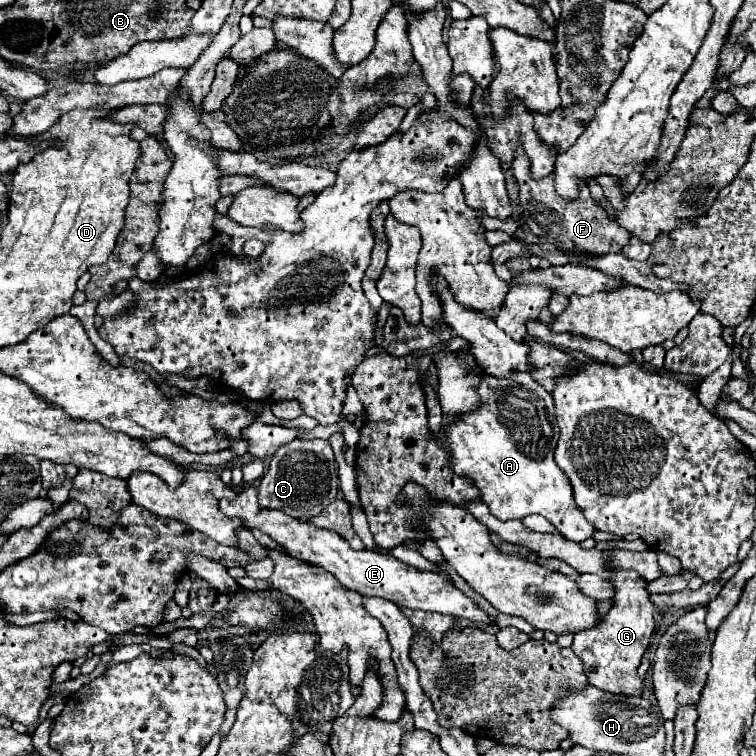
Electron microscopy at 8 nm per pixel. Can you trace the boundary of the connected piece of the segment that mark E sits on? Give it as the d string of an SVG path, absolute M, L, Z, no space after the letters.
M246 486L234 502L222 500L220 508L230 518L232 516L242 518L246 528L258 528L258 530L266 532L272 540L276 540L282 548L286 548L286 552L290 556L304 560L304 562L310 562L314 566L320 566L326 572L334 574L342 586L356 590L362 596L386 598L402 608L430 610L430 612L440 612L440 614L448 614L454 618L466 618L470 622L494 624L494 620L482 608L478 608L478 604L472 598L468 598L448 578L444 578L440 574L418 570L410 564L396 560L390 554L376 554L370 550L352 550L350 544L332 530L320 530L314 524L300 522L288 514L282 514L280 510L260 510L256 486Z

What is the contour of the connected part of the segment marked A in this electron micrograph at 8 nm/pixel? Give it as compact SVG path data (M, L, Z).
M516 372L506 378L482 376L478 388L482 406L450 426L442 426L444 416L432 386L426 382L422 382L422 386L426 392L430 430L438 434L438 440L450 446L456 474L474 482L482 494L482 502L488 504L496 518L520 520L528 514L540 514L572 542L582 542L596 532L576 506L568 476L554 462L558 424L552 396L538 386L530 374Z

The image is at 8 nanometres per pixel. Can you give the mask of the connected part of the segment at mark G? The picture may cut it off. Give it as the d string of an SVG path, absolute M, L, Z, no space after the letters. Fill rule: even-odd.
M614 570L610 572L610 580L616 586L614 606L602 618L602 622L592 630L582 630L574 634L572 650L582 660L584 672L588 672L588 682L610 694L624 696L642 696L642 680L636 670L642 662L644 652L648 650L650 636L654 632L654 612L658 610L650 602L650 594L646 592L646 580L642 580L634 570Z

